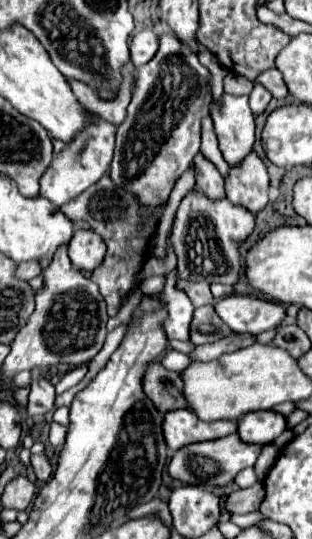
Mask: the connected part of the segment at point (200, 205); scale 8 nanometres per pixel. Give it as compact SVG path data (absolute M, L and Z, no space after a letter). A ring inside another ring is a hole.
M191 190L181 200L173 228L171 228L171 244L177 254L177 280L205 280L209 284L223 282L235 284L239 272L243 270L239 258L239 240L247 238L255 228L255 216L227 198L211 200L199 190Z

